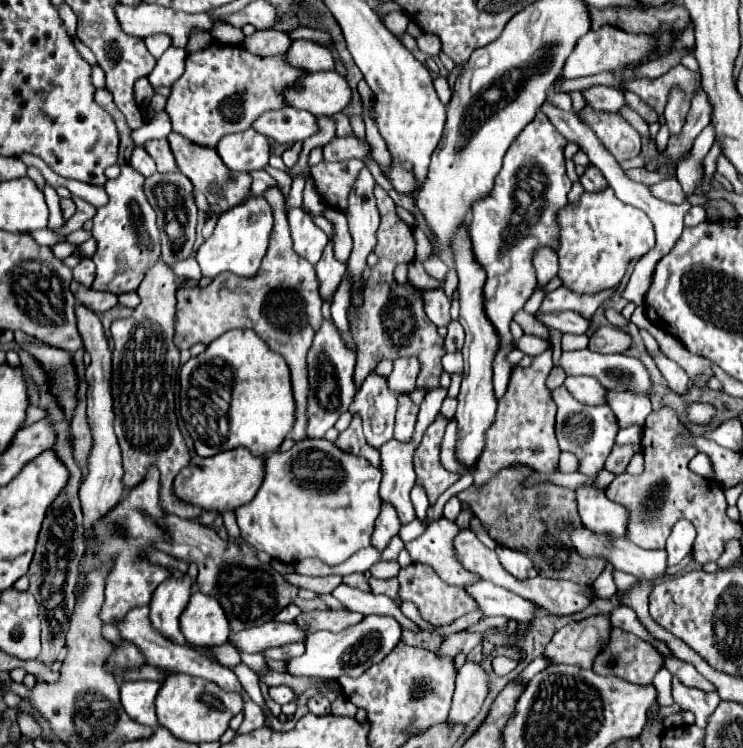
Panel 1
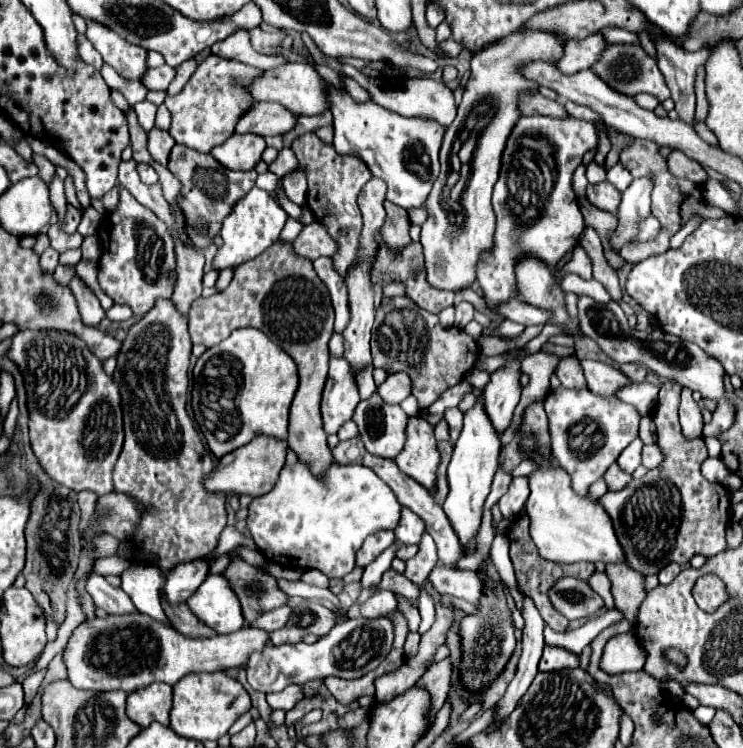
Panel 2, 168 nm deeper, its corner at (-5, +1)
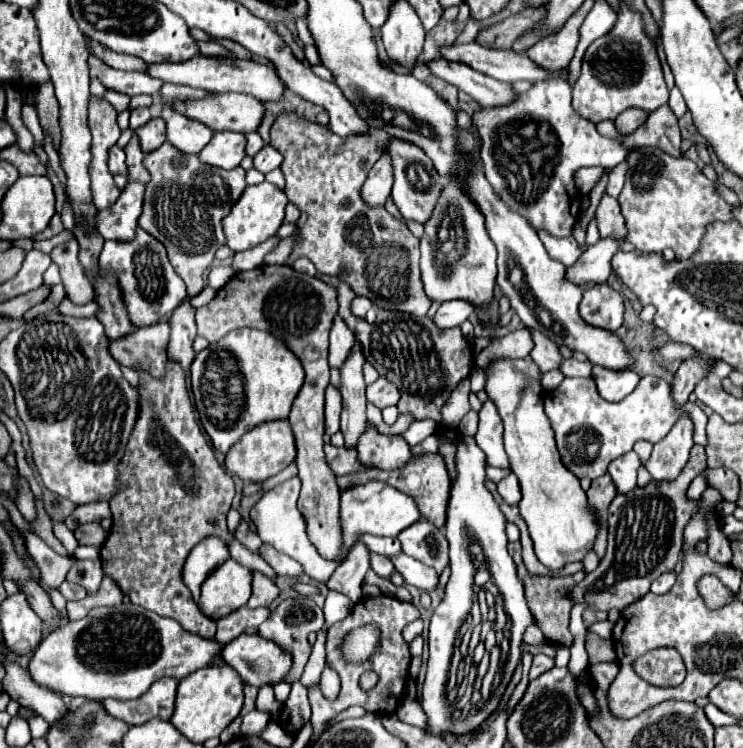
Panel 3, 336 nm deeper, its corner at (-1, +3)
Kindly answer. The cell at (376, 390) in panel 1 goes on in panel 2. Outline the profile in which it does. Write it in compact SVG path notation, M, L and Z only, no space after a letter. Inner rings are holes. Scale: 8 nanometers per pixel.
M374 393L368 401L358 403L352 419L360 429L364 447L372 455L394 459L404 449L408 415L400 405L388 405Z

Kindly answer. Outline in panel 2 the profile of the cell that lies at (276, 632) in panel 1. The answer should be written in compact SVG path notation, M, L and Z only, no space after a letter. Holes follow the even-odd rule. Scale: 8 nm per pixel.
M144 613L106 615L104 619L84 621L72 631L62 651L62 661L68 669L68 679L76 689L90 689L90 691L120 689L124 693L132 693L134 689L142 689L154 681L176 685L188 673L216 673L216 671L226 671L230 667L240 667L246 663L248 655L252 651L260 651L266 645L266 641L268 641L268 633L262 629L252 629L252 627L242 627L228 635L202 639L202 637L186 637L184 633L178 633L172 625L156 621Z

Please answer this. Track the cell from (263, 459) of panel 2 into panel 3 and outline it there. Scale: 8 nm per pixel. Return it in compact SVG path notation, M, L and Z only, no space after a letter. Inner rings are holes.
M288 421L266 423L248 431L226 453L226 471L232 475L238 475L242 481L248 481L248 483L262 483L268 477L274 477L282 469L286 469L294 461L294 457L296 457L296 445L294 445L294 437L292 437Z

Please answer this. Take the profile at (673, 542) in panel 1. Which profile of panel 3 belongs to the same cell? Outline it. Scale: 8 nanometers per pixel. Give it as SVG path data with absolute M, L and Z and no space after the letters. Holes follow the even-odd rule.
M668 571L668 573L662 573L654 583L652 583L652 587L650 587L650 591L652 593L666 593L666 591L670 591L670 587L674 585L674 581L676 581L676 573L674 571Z

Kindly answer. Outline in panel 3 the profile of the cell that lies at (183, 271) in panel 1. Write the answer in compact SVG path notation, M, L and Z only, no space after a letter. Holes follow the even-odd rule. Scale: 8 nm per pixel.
M222 265L220 267L212 267L210 273L208 273L208 287L218 291L218 289L222 289L230 281L232 275L234 275L232 267L222 267Z

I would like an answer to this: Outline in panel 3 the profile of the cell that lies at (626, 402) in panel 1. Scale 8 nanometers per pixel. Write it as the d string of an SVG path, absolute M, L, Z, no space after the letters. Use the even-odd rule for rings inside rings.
M564 359L560 371L566 377L592 377L592 363L590 361L576 361L576 359Z

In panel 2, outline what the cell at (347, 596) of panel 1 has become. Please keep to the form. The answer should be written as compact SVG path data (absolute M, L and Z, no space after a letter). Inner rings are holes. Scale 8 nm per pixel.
M308 569L308 571L302 573L300 579L302 579L304 583L316 585L316 587L328 587L328 577L326 577L324 573L320 573L320 571L312 571L312 569Z

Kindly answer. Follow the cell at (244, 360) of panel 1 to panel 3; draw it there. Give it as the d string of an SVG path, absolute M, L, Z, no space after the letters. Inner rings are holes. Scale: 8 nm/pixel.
M236 329L196 355L190 367L190 379L204 431L216 451L228 453L252 427L288 419L290 405L304 383L304 369L298 357L270 333Z

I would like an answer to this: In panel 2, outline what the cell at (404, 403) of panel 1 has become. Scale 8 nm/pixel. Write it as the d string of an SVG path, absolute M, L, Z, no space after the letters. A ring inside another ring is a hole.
M410 417L408 421L408 439L404 451L398 455L398 469L408 477L414 477L426 489L434 489L436 471L440 465L440 453L434 439L434 427L418 417Z

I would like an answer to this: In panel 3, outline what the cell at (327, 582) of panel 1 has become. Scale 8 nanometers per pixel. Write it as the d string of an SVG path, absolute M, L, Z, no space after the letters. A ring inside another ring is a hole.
M166 361L164 377L156 379L146 369L134 367L140 377L140 385L134 387L138 391L138 421L126 445L126 453L118 463L118 493L110 499L114 525L106 543L100 549L104 575L110 575L120 589L130 597L134 605L140 605L148 611L158 613L160 617L170 617L182 623L186 631L194 631L196 635L214 637L216 623L200 613L190 591L180 579L182 563L186 555L198 545L198 541L214 535L222 539L226 545L232 543L232 535L226 529L226 513L230 509L234 497L234 481L224 473L220 463L216 461L204 433L200 433L200 425L196 423L194 407L190 403L186 373L176 361Z

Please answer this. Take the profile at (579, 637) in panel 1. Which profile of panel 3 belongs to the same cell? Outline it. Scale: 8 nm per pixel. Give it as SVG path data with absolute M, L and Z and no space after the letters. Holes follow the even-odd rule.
M538 653L534 655L534 661L532 661L532 669L530 669L530 679L536 679L538 675L542 675L544 671L552 669L554 667L554 659L544 655L544 653Z

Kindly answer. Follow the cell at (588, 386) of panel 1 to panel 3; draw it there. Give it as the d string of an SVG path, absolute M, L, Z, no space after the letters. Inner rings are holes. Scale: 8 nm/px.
M532 331L532 337L534 337L534 349L530 351L530 357L540 367L540 371L546 373L552 369L560 369L562 355L558 351L558 345L554 341L546 339L546 335L542 335L538 331Z

